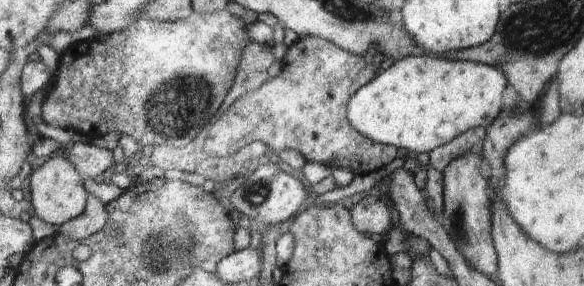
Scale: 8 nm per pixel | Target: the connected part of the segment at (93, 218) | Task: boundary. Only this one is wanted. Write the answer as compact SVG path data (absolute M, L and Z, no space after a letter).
M89 193L88 208L84 211L84 214L63 223L58 233L81 241L102 231L109 217L106 205Z

